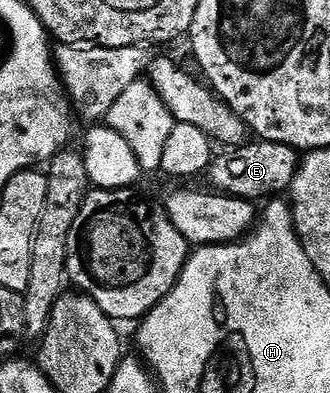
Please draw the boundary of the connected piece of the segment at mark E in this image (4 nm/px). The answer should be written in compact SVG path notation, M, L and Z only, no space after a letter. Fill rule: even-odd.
M249 140L243 146L224 148L213 157L212 165L206 171L213 191L229 194L235 198L271 199L283 192L291 191L292 181L300 167L301 151L286 144Z

